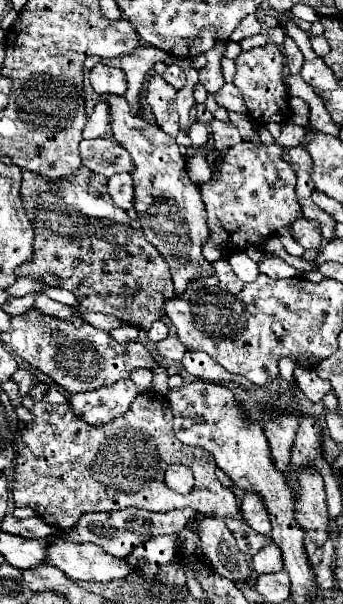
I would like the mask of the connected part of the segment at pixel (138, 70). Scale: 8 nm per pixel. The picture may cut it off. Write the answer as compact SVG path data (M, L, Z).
M139 46L137 52L129 54L129 56L121 56L121 58L113 58L113 60L107 60L107 58L101 58L101 56L89 56L85 60L85 68L91 66L91 62L105 62L105 64L111 64L115 62L117 68L121 68L127 76L127 94L125 98L129 100L133 112L139 112L139 90L143 86L143 80L145 80L145 74L157 64L157 62L165 62L165 64L173 64L173 56L169 56L167 52L161 52L159 48L153 48L153 46Z

